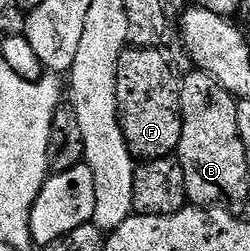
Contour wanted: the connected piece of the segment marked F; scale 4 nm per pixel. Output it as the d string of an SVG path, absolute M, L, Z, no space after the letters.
M129 46L118 62L120 125L130 154L140 162L172 156L182 138L180 84L164 54L158 48Z

